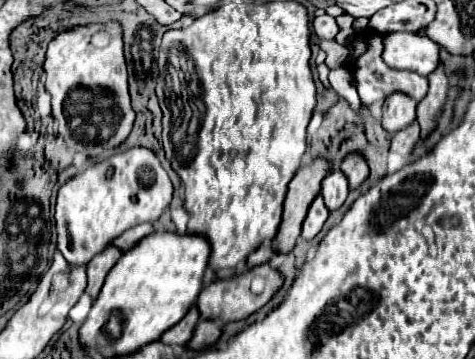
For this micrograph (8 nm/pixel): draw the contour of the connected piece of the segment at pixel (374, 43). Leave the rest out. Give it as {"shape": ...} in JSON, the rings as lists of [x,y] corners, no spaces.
{"shape":[[[368,33],[368,51],[356,63],[356,87],[360,101],[372,105],[384,101],[392,91],[404,91],[416,101],[422,101],[428,93],[428,81],[407,70],[390,69],[382,61],[382,35]]]}

